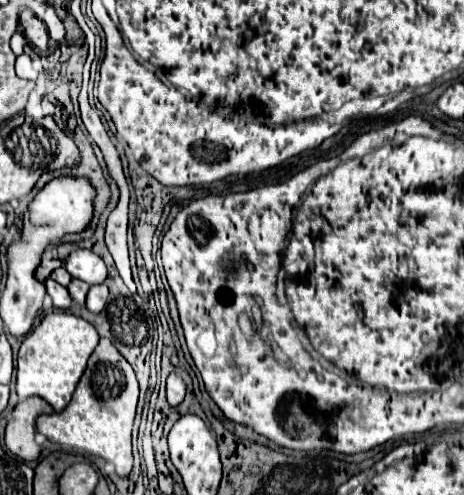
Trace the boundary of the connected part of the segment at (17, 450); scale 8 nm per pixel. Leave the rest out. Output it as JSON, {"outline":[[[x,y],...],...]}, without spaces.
{"outline":[[[30,397],[14,407],[6,423],[4,445],[22,461],[36,461],[40,455],[40,447],[34,441],[34,423],[42,413],[52,413],[52,407],[40,397]]]}

